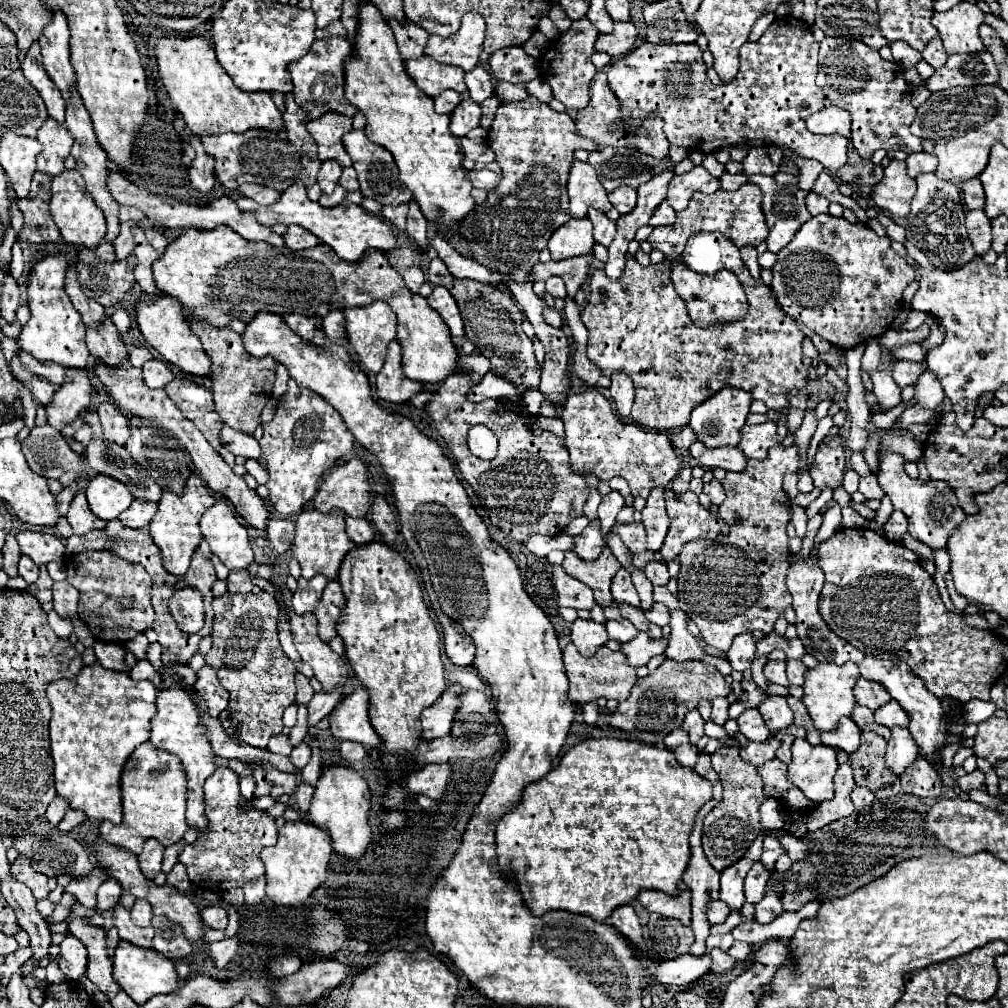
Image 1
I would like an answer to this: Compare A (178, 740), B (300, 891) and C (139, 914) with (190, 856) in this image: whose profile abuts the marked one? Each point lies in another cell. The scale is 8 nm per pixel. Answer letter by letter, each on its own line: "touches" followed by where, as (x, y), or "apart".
A: touches (204, 803)
B: touches (265, 847)
C: apart

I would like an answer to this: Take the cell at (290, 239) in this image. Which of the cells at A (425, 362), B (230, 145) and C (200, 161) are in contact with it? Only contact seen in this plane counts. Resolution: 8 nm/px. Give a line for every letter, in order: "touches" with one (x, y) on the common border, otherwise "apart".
A: touches (301, 250)
B: apart
C: apart

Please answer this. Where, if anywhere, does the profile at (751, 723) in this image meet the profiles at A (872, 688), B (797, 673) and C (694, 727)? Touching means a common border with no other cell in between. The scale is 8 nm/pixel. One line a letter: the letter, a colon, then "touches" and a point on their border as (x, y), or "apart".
A: apart
B: apart
C: apart

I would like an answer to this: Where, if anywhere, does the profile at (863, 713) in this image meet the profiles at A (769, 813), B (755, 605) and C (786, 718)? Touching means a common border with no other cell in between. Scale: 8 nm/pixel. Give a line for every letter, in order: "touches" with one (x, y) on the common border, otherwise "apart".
A: apart
B: apart
C: apart

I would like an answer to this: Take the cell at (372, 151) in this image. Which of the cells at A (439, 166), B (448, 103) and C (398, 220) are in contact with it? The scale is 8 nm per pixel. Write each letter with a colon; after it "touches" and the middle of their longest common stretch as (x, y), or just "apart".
A: touches (394, 161)
B: apart
C: touches (394, 205)

